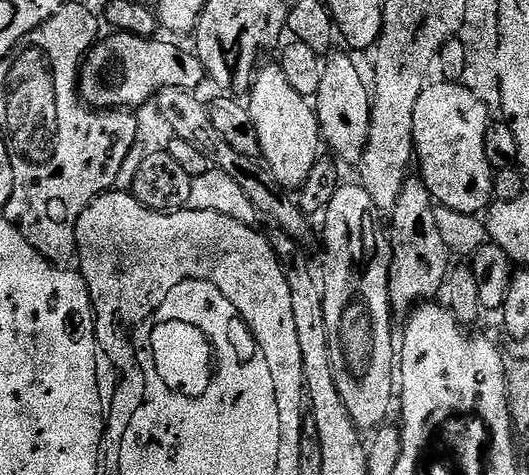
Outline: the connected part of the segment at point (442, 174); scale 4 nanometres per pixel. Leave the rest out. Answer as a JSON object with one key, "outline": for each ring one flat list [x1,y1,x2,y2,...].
{"outline":[[430,82,419,93,419,101,415,101,415,121,413,122,413,145,415,159,421,162,421,175,426,189,434,200,442,207,450,207,459,213,477,215,484,212,494,202,493,176,495,168,487,161,487,153,483,149,485,134,491,122,486,100,462,82]]}

